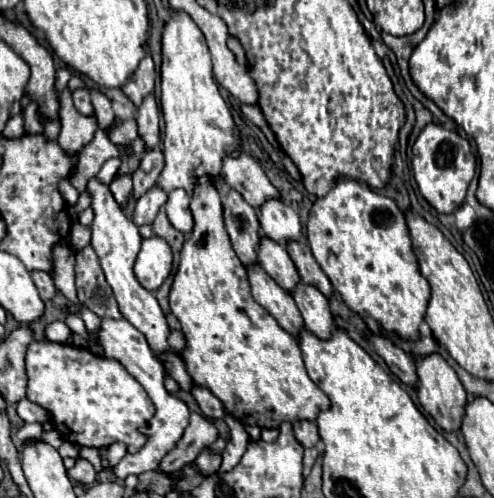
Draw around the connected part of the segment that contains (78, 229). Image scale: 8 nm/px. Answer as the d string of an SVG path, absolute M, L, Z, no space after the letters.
M78 216L72 222L72 230L70 230L68 242L70 242L70 246L74 250L80 250L80 248L84 248L84 246L90 244L90 226L80 224L80 218Z

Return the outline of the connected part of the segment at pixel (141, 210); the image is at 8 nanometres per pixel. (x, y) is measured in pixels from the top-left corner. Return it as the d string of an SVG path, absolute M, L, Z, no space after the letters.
M154 186L152 190L148 190L144 196L138 198L136 202L136 210L134 210L134 224L142 226L148 224L156 218L160 206L166 202L166 192L160 186Z

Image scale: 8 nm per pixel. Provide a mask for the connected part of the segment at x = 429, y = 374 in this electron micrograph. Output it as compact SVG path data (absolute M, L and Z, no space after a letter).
M440 354L426 356L424 360L416 360L418 366L418 400L422 408L434 418L434 422L446 430L446 432L456 432L460 434L460 426L466 414L466 404L468 404L468 394L458 380L456 372L446 364L446 360Z

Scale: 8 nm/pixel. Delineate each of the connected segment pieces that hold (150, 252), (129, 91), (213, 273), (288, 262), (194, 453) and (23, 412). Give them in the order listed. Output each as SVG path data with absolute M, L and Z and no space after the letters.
M160 236L144 238L140 254L134 264L134 274L138 282L146 290L154 292L168 278L170 270L172 270L172 250L168 248L168 242Z
M146 56L136 74L130 78L130 82L122 88L122 92L134 102L134 106L140 106L144 96L154 94L154 62L150 56Z
M210 178L198 180L190 200L190 210L194 216L194 230L192 238L184 242L180 252L178 272L170 290L170 310L180 320L182 334L186 336L186 346L180 352L186 372L196 386L210 390L224 404L224 410L242 424L278 428L282 422L314 422L320 412L330 408L330 398L308 378L298 340L284 332L278 322L252 298L248 272L234 254L224 228L222 196Z
M266 236L260 240L258 246L258 262L264 272L268 272L268 276L286 292L292 294L292 288L300 284L300 274L296 272L296 266L292 264L292 258L288 256L286 248L268 240Z
M192 414L190 424L184 430L180 442L176 444L176 448L172 452L168 452L164 456L164 460L160 462L158 472L164 474L164 476L176 474L180 468L194 462L198 458L198 454L206 446L210 446L216 438L218 438L216 426L208 418L204 418L202 414Z
M28 398L18 402L18 416L24 422L48 422L50 420L50 414L42 406L30 402Z

